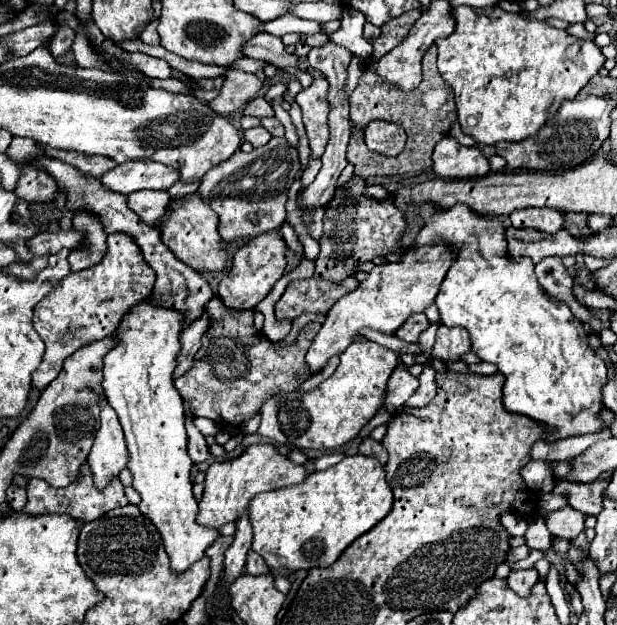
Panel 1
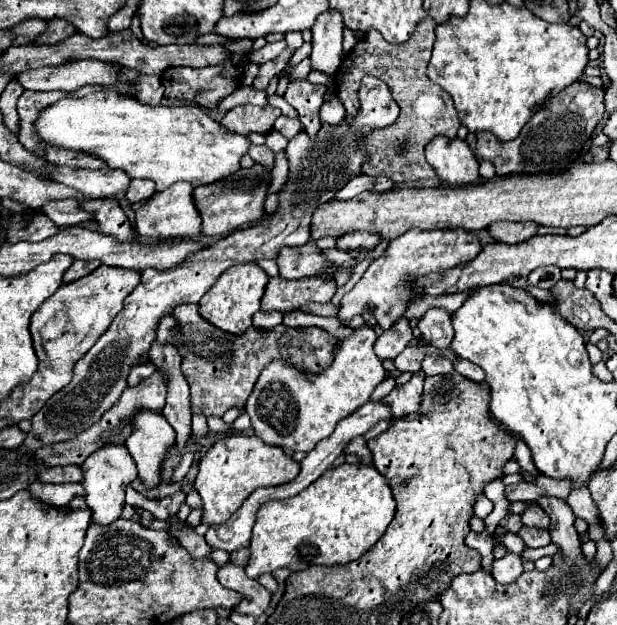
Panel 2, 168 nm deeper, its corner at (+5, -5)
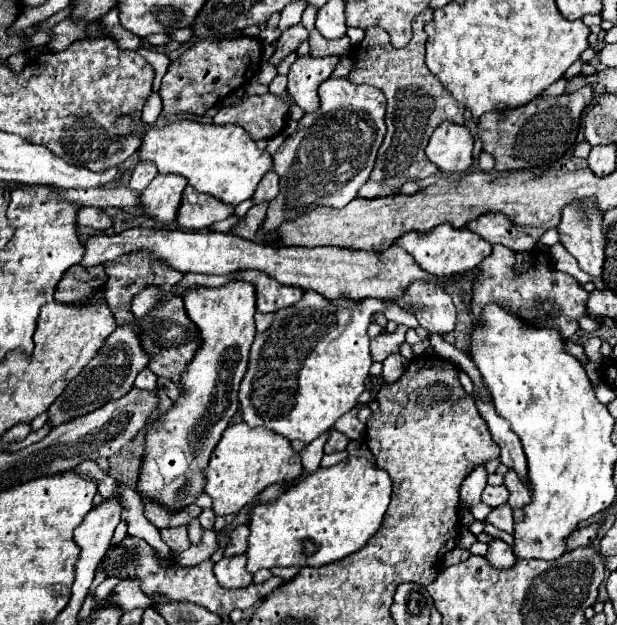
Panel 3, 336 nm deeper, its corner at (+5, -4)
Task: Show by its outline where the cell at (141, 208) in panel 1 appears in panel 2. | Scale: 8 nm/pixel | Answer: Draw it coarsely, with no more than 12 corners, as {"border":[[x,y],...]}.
{"border":[[134,179],[126,191],[130,203],[144,201],[154,195],[150,179]]}

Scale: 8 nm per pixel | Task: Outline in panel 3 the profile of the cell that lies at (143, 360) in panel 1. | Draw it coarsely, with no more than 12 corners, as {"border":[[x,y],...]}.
{"border":[[144,368],[134,386],[140,389],[157,388],[156,374]]}

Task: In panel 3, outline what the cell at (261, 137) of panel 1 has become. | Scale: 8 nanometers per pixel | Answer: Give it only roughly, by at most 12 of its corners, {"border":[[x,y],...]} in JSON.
{"border":[[266,174],[252,196],[252,204],[278,196],[278,174]]}

